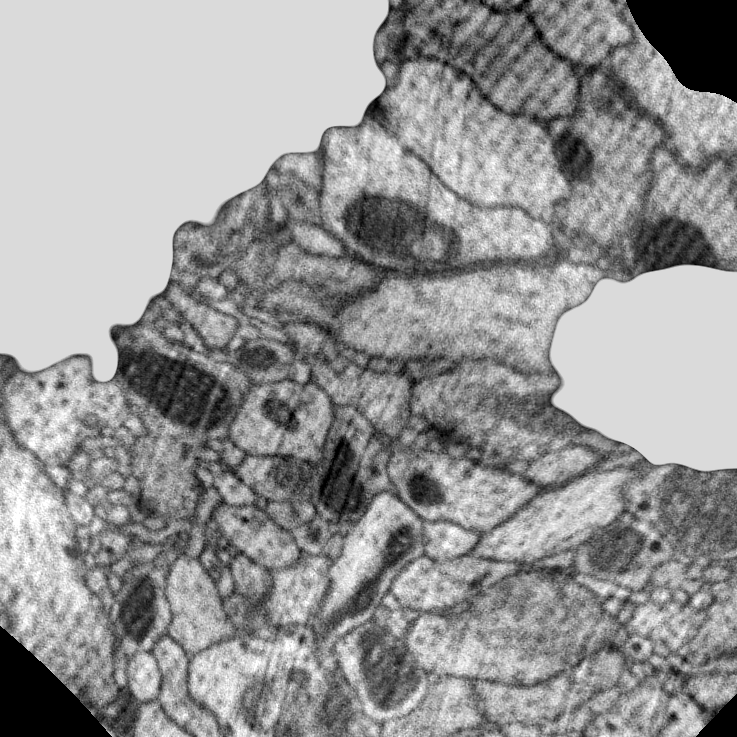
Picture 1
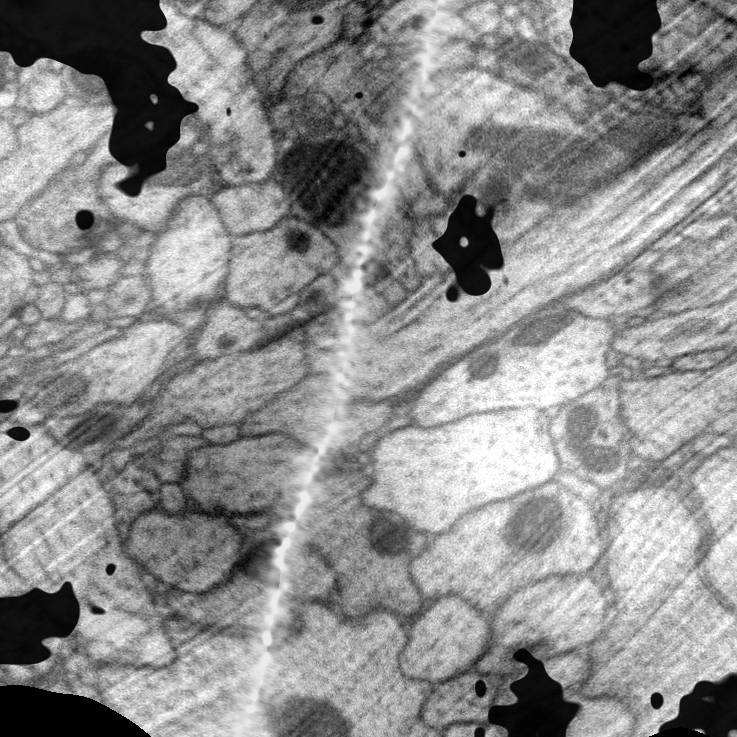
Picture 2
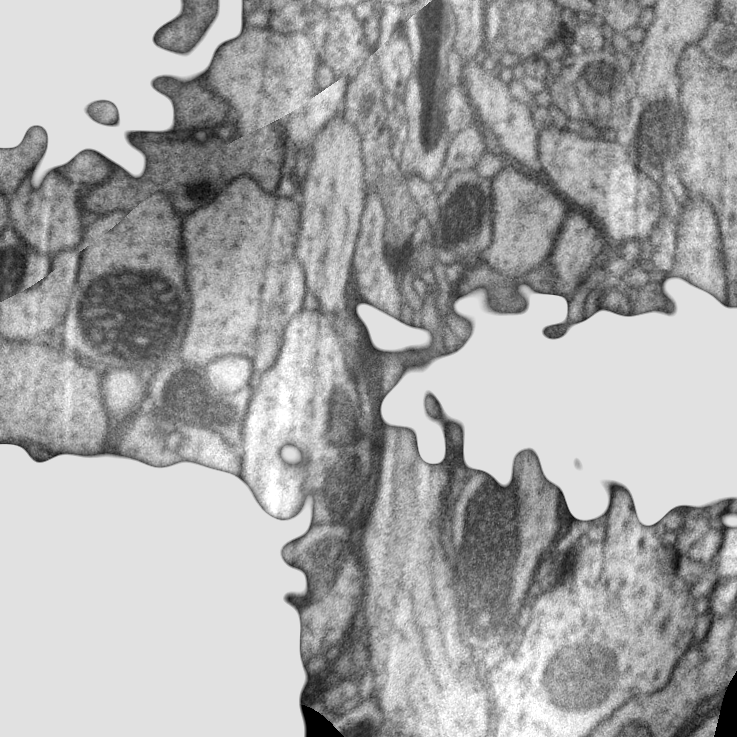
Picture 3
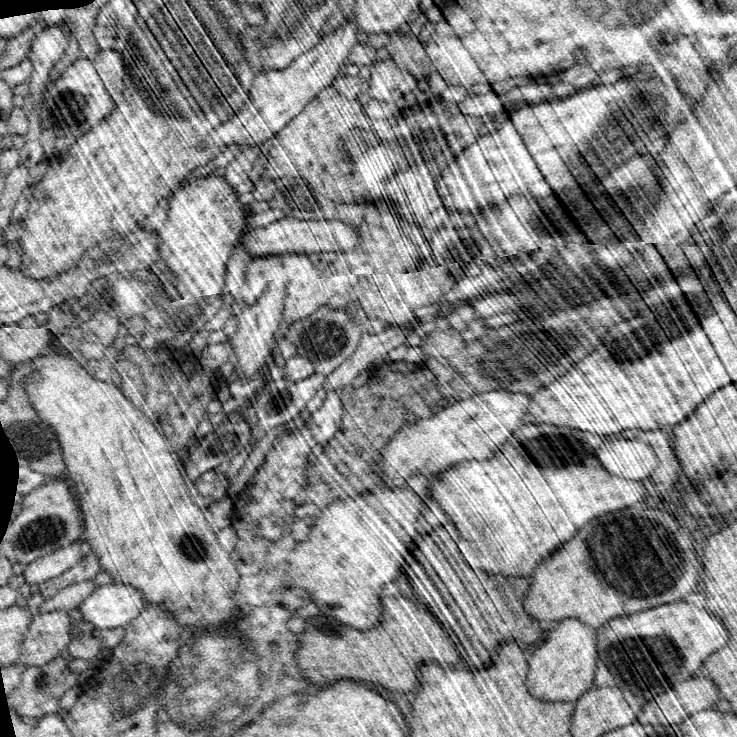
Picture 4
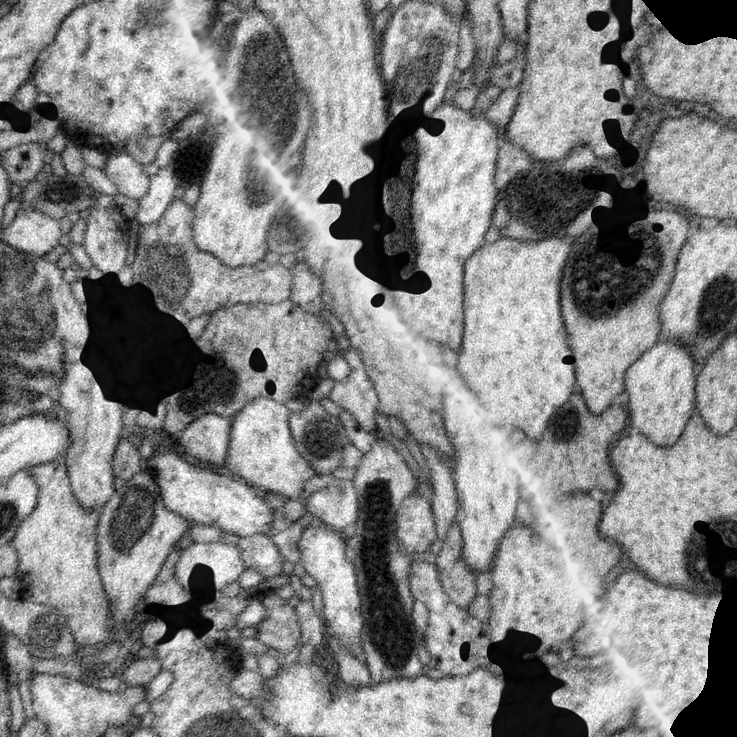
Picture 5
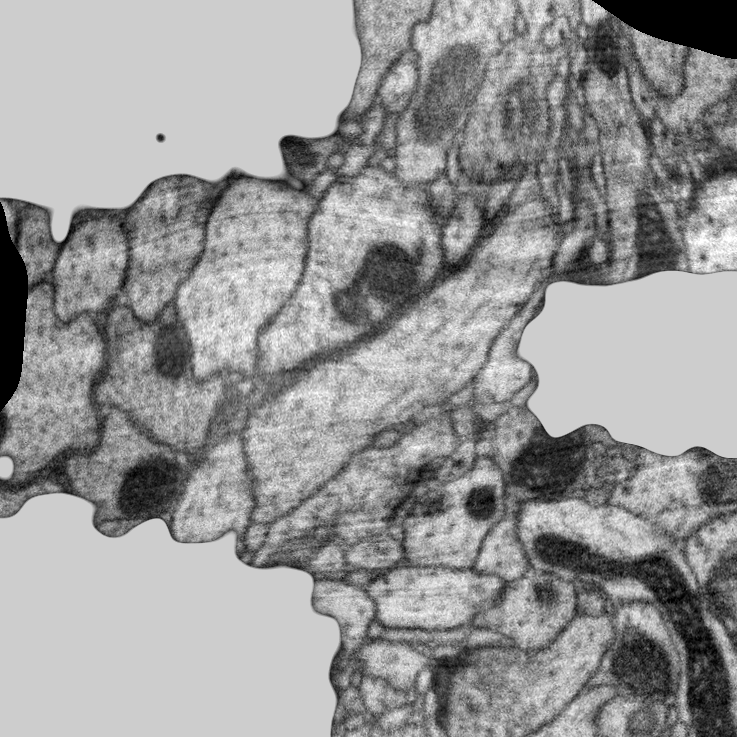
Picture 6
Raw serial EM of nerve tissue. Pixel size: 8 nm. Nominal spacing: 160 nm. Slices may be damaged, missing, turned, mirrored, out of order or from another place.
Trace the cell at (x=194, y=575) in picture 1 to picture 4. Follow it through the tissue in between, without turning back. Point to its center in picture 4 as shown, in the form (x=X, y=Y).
(x=387, y=3)

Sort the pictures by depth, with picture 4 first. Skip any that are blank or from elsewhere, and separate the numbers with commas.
4, 3, 5, 2, 6, 1

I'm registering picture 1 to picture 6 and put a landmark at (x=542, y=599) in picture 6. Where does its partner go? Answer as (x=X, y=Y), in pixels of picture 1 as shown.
(x=428, y=587)

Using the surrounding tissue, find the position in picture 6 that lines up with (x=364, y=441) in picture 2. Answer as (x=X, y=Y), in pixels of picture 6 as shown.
(x=250, y=395)

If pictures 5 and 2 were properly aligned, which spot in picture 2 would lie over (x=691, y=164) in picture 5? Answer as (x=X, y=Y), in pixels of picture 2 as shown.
(x=641, y=536)

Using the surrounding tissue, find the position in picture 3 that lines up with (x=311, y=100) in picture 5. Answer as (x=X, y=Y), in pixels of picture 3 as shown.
(x=451, y=536)

